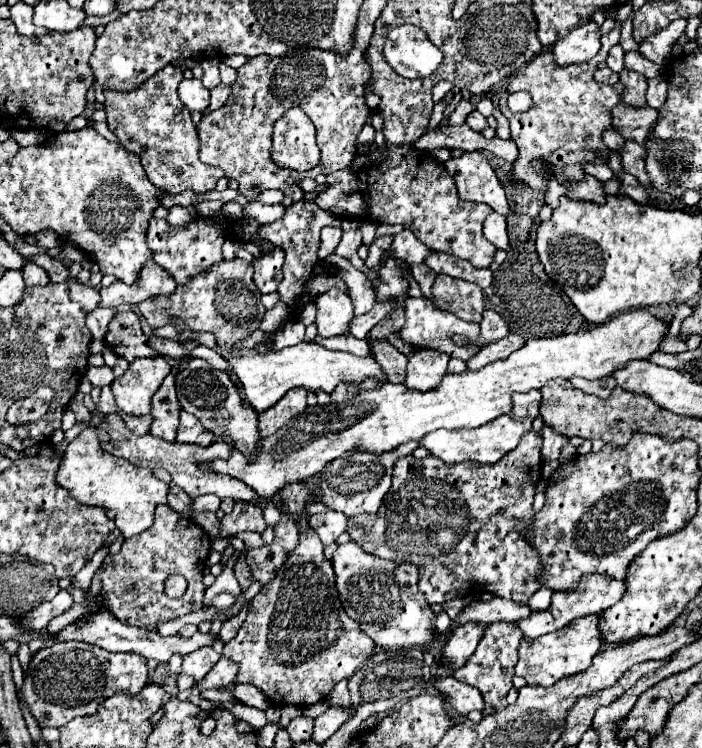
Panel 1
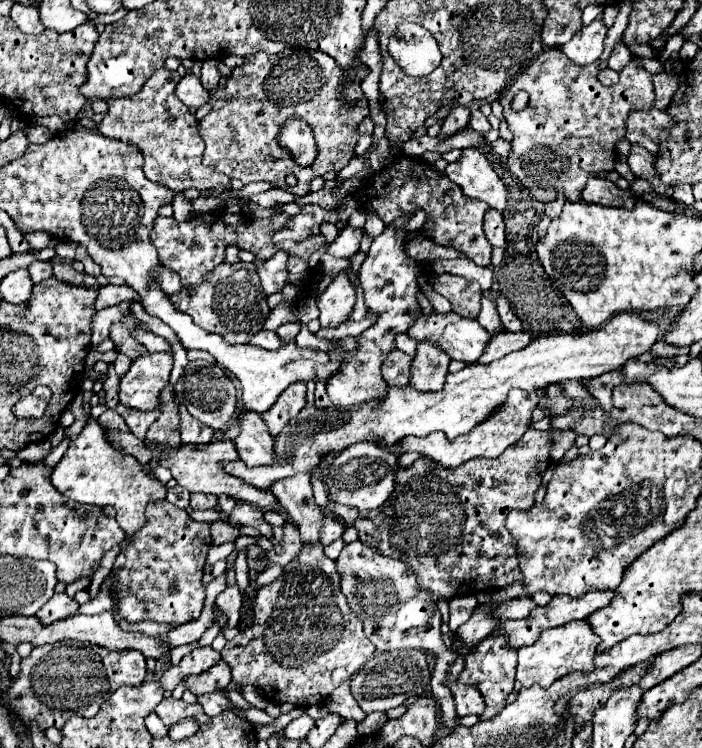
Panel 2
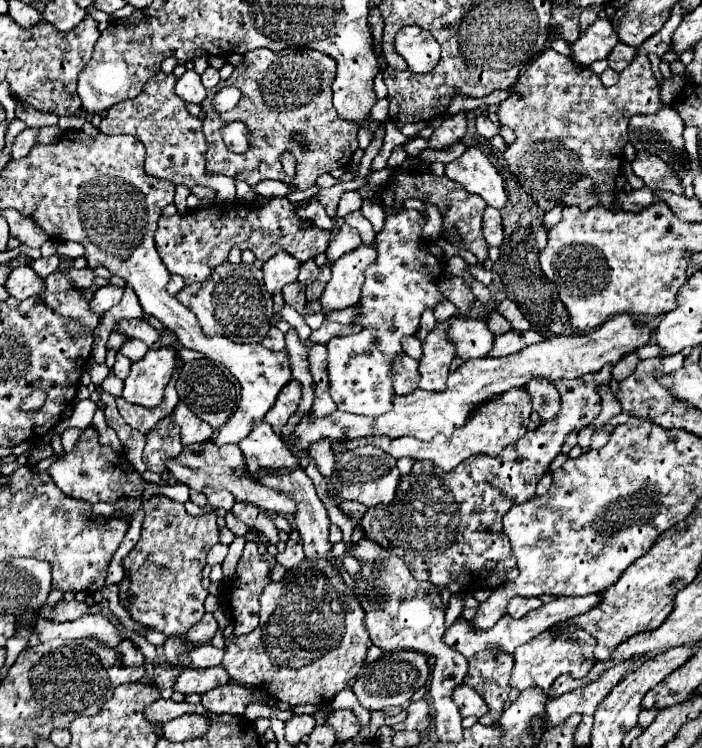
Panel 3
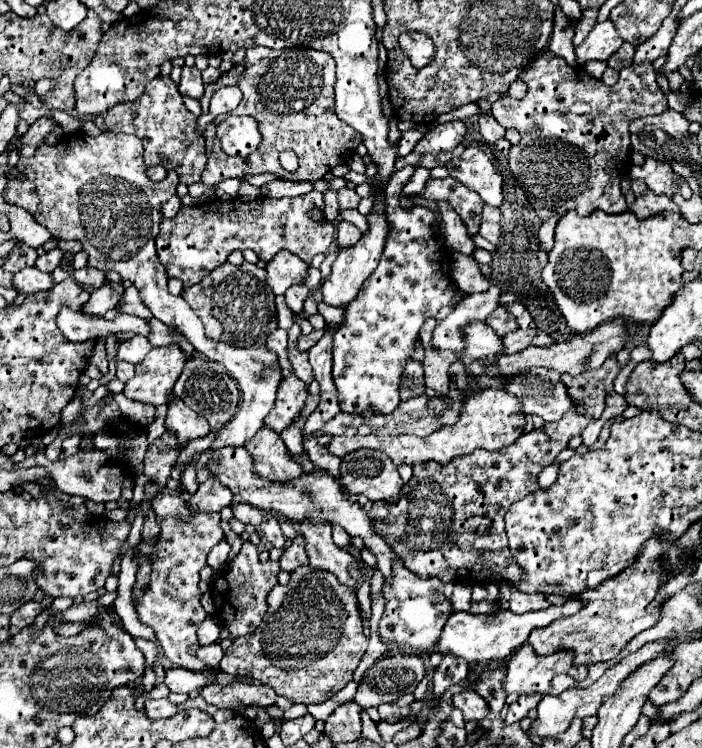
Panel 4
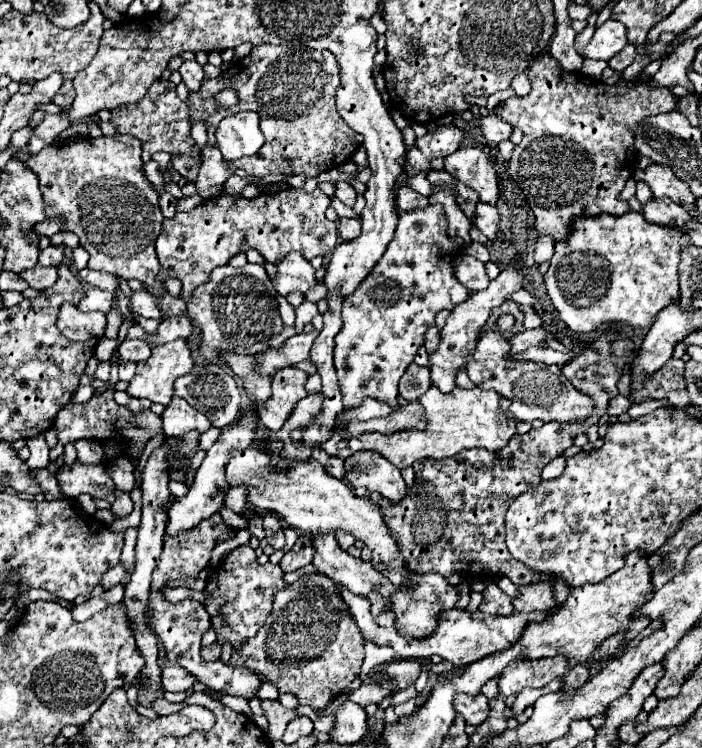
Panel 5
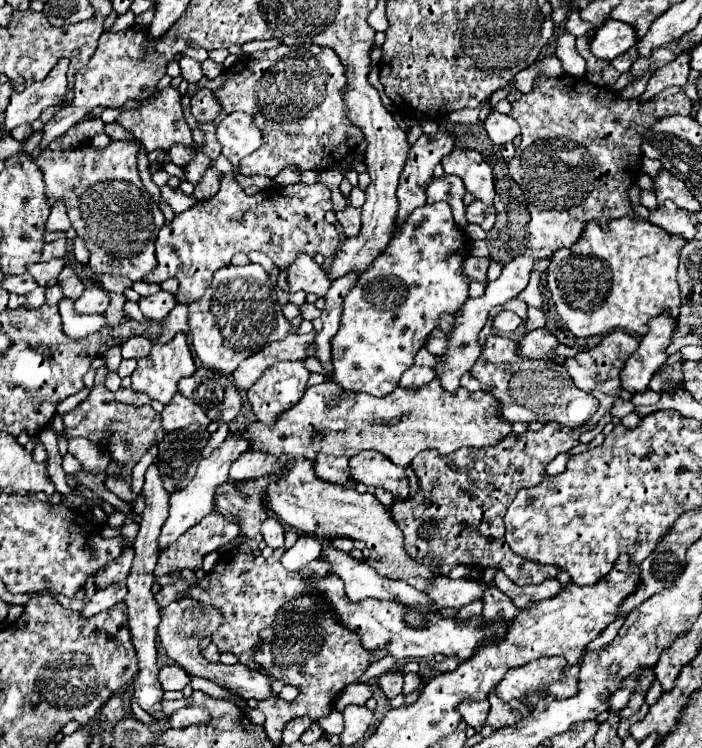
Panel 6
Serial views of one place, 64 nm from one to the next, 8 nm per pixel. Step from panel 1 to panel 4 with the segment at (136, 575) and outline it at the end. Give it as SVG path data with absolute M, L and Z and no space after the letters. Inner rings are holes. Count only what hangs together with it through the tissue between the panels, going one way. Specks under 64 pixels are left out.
M172 494L156 496L152 500L152 508L158 516L162 526L160 540L158 540L158 554L152 568L152 578L148 588L144 590L142 602L136 606L138 618L142 624L150 626L166 654L166 658L180 668L204 672L208 670L206 664L200 664L196 656L198 648L198 628L206 620L206 610L200 604L200 590L198 590L198 572L206 566L208 552L224 540L224 532L220 526L220 514L198 514L192 516L184 508L184 500Z

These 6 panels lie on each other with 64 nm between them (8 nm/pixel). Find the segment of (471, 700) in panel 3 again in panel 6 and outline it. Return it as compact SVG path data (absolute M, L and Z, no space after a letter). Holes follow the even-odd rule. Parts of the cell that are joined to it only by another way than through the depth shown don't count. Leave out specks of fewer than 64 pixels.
M482 700L482 702L462 702L462 704L458 704L460 716L462 716L464 722L466 722L468 726L472 726L476 732L482 732L484 724L486 724L488 710L490 710L488 700Z

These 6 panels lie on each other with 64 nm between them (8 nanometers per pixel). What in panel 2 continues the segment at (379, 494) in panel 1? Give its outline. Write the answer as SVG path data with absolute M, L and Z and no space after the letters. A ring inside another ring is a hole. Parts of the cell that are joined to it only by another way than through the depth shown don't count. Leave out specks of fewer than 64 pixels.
M358 442L344 448L326 468L324 482L330 492L332 502L342 502L358 510L380 508L394 492L394 478L398 472L398 456L372 442Z

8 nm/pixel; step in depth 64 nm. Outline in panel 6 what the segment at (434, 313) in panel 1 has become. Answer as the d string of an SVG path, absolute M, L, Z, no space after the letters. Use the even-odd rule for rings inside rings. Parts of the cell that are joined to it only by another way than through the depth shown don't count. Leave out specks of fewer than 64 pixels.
M496 334L488 336L486 348L472 366L470 374L482 384L484 392L500 400L502 416L508 422L558 422L568 428L578 428L598 410L598 400L576 388L562 364L524 358L520 356L520 346L514 340Z

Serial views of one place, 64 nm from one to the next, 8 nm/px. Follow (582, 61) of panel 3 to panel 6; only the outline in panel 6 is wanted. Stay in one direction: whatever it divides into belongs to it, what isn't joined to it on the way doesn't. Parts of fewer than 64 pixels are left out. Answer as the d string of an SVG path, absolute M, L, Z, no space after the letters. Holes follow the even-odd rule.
M608 20L608 24L604 24L596 36L594 42L590 46L592 54L596 58L606 58L606 60L614 60L616 56L628 52L628 48L636 46L638 38L636 38L636 30L630 28L630 24L624 24L620 20Z

